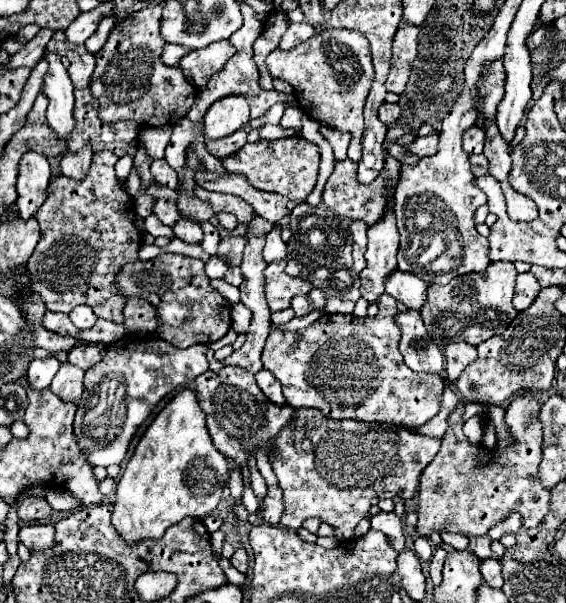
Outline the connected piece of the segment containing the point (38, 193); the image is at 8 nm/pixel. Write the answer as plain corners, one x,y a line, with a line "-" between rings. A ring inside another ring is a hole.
26,152
20,160
20,174
18,174
18,200
16,208
22,220
32,218
38,208
44,204
50,182
50,164
44,154
38,152

